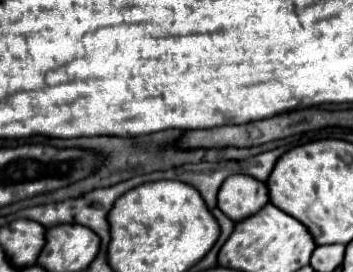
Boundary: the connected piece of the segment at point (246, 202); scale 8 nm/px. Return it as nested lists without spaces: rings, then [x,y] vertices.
[[[230,175],[218,191],[218,207],[234,223],[254,215],[268,203],[266,183],[250,175]]]

